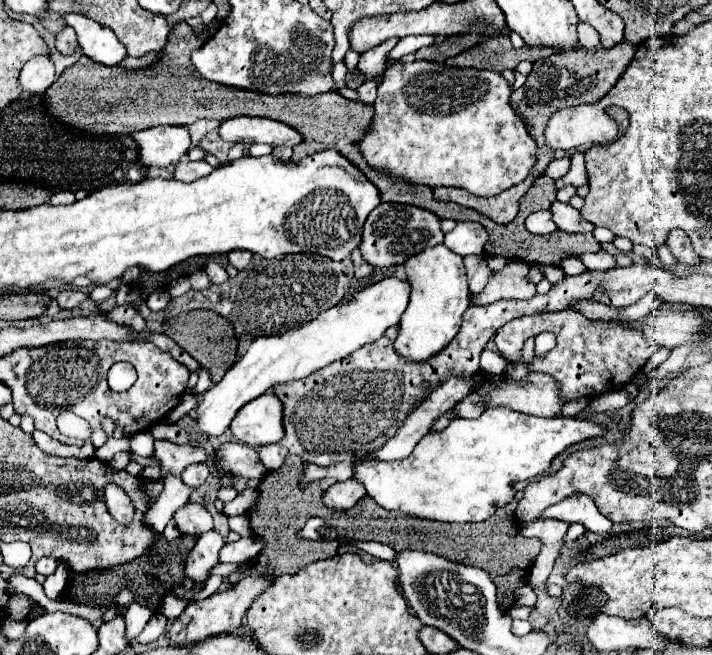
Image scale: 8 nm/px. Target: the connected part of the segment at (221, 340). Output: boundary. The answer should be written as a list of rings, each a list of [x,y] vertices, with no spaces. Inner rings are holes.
[[[192,310],[174,318],[168,318],[162,324],[162,332],[166,336],[170,336],[180,348],[184,348],[186,352],[190,352],[200,368],[206,368],[212,376],[212,382],[216,384],[218,380],[222,380],[222,376],[226,374],[226,370],[234,364],[236,358],[236,338],[234,338],[234,330],[232,324],[218,316],[216,312],[208,312],[208,310]]]

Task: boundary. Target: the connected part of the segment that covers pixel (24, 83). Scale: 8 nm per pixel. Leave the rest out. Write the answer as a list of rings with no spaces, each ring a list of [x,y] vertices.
[[[34,56],[20,72],[20,86],[26,96],[44,94],[56,80],[54,64],[48,56]]]

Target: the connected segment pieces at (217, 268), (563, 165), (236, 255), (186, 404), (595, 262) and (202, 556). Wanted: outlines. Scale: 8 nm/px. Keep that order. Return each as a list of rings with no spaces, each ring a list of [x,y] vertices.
[[[210,262],[206,268],[206,274],[210,276],[210,280],[216,284],[220,284],[220,282],[226,282],[228,280],[228,274],[226,274],[226,270],[220,266],[220,264],[216,264],[216,262]]]
[[[560,158],[560,160],[552,160],[550,166],[546,168],[546,176],[552,180],[562,178],[566,172],[570,170],[570,158]]]
[[[234,250],[234,252],[228,254],[228,260],[230,260],[230,264],[232,264],[236,270],[246,270],[248,264],[252,262],[252,252]]]
[[[184,394],[181,401],[178,403],[178,406],[172,409],[168,416],[161,420],[161,423],[176,424],[190,410],[195,409],[198,402],[199,401],[195,395]]]
[[[604,250],[596,252],[596,254],[580,254],[578,258],[582,260],[582,264],[586,264],[588,270],[610,270],[616,266],[614,256],[610,256]]]
[[[204,532],[198,536],[196,546],[188,554],[186,560],[186,576],[194,580],[194,590],[198,590],[198,584],[202,584],[208,576],[208,570],[218,564],[218,552],[224,546],[224,538],[216,532]]]

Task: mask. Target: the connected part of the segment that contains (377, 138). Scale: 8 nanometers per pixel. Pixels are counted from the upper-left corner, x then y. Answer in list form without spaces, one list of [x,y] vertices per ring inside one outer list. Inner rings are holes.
[[[396,62],[392,64],[384,74],[382,74],[382,82],[378,86],[378,98],[374,102],[374,118],[370,128],[364,132],[362,140],[358,142],[358,150],[362,152],[364,160],[380,174],[388,174],[394,180],[400,182],[408,182],[414,186],[456,186],[456,188],[464,188],[474,196],[496,196],[502,190],[520,184],[526,176],[530,176],[534,164],[536,164],[536,140],[526,132],[526,124],[522,124],[522,120],[514,114],[514,110],[508,104],[508,96],[512,94],[512,88],[508,86],[508,82],[502,78],[502,74],[498,72],[490,72],[490,70],[474,70],[474,68],[452,68],[446,64],[438,64],[438,62],[410,62],[410,64],[402,64]]]

